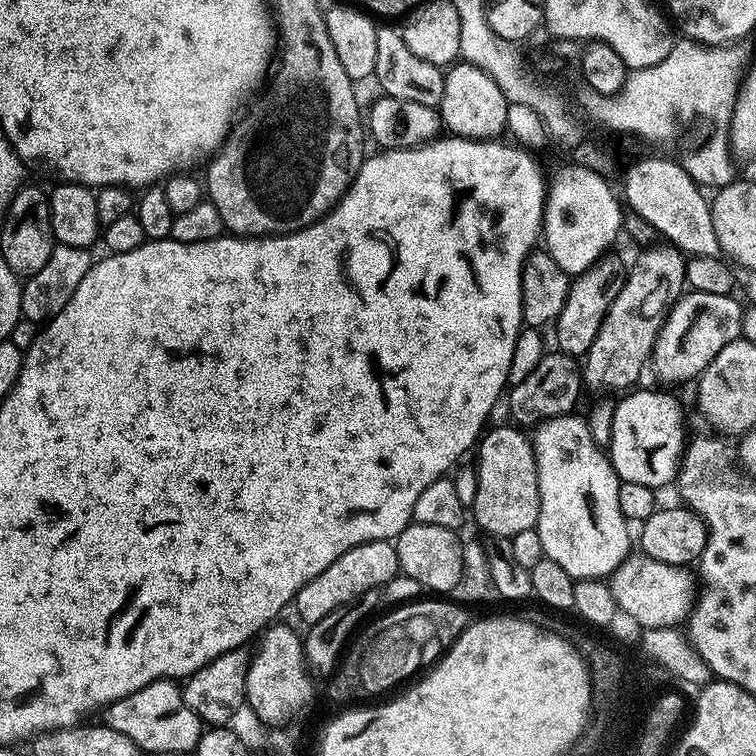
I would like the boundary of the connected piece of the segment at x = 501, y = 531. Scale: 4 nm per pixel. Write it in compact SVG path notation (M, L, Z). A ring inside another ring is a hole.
M505 426L505 427L489 427L487 431L481 435L478 441L478 453L480 457L474 461L474 467L476 470L476 493L474 494L474 502L472 503L470 512L471 515L476 515L476 520L485 528L489 533L487 534L492 538L511 538L514 534L522 534L522 530L530 530L535 528L538 518L540 517L540 491L538 490L538 474L536 473L536 450L531 439L528 440L520 432L521 429L516 426Z

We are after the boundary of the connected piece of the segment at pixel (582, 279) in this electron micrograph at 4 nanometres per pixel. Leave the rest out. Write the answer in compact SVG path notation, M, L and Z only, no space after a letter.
M608 254L569 283L568 297L562 308L562 314L554 322L558 334L559 351L573 358L587 356L594 338L598 338L598 330L625 279L626 264L624 268L623 258Z

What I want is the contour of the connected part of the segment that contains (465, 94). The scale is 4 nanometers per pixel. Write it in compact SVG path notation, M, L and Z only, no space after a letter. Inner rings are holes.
M456 62L444 72L444 93L438 111L443 127L451 135L470 140L491 140L507 129L507 108L510 101L504 97L498 83L489 72L478 66Z

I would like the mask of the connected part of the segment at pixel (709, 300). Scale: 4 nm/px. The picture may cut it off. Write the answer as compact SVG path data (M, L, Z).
M694 291L681 295L680 301L664 317L650 361L651 367L656 367L657 374L666 383L672 384L675 380L695 381L722 349L730 346L730 342L741 339L745 309L736 299L735 295Z

